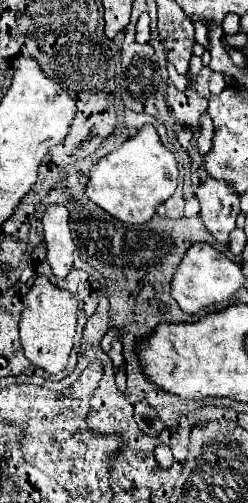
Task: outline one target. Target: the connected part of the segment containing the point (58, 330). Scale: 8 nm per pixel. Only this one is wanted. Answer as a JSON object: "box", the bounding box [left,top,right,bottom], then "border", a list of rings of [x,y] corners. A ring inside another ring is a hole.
{"box":[20,274,78,374],"border":[[[44,274],[38,276],[34,286],[24,296],[24,312],[22,312],[22,320],[20,320],[20,340],[22,340],[26,358],[32,364],[36,364],[52,374],[62,372],[68,364],[68,354],[74,346],[76,318],[78,318],[76,298],[70,292],[54,286],[48,280],[48,276],[44,276]]]}

